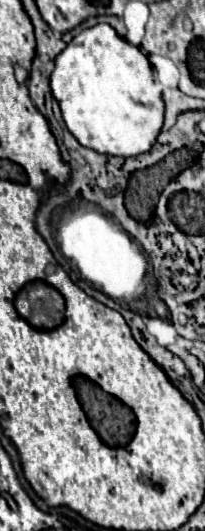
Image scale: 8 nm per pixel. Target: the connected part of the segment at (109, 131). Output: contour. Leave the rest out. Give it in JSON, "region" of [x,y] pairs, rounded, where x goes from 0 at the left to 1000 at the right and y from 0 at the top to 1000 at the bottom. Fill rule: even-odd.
{"region":[[[532,45],[424,53],[366,68],[346,83],[327,83],[327,90],[268,109],[249,169],[298,200],[337,249],[385,264],[385,271],[454,279],[463,286],[551,294],[668,294],[727,286],[766,252],[785,249],[805,196],[785,188],[785,173],[756,166],[746,128],[707,98],[629,83],[610,72],[580,72]]]}

